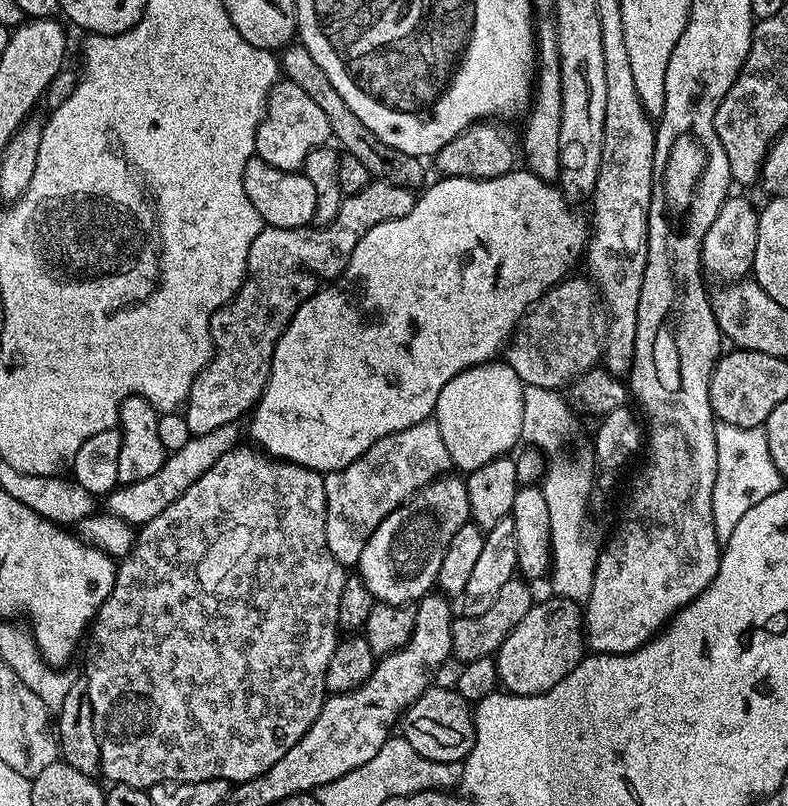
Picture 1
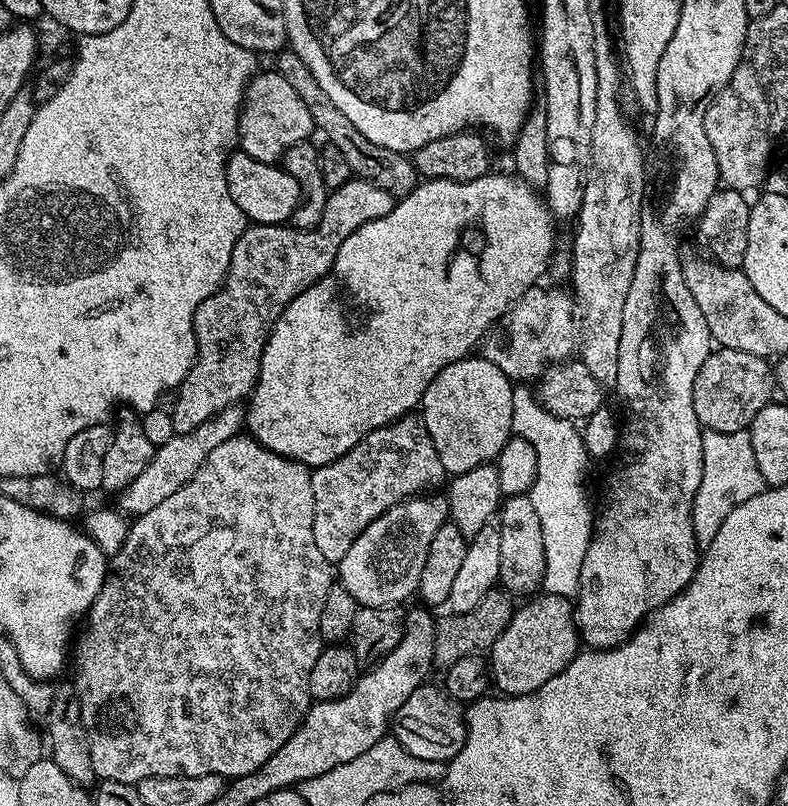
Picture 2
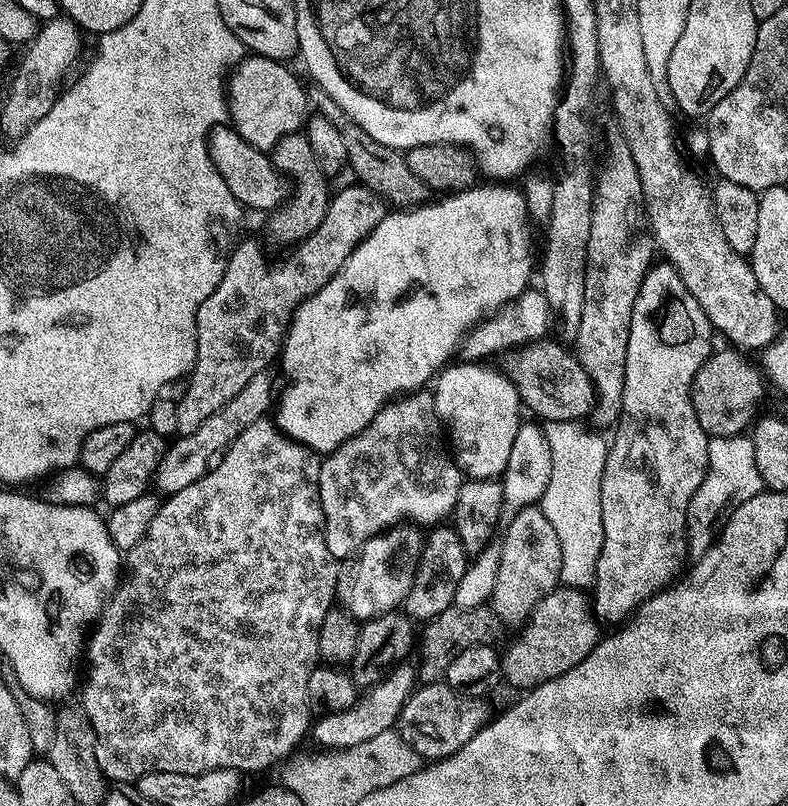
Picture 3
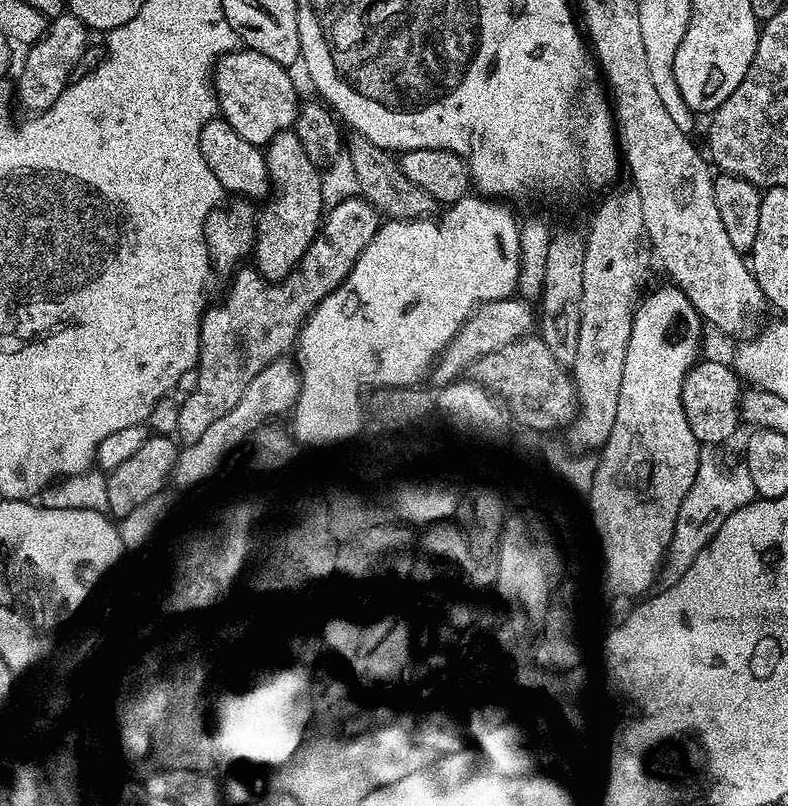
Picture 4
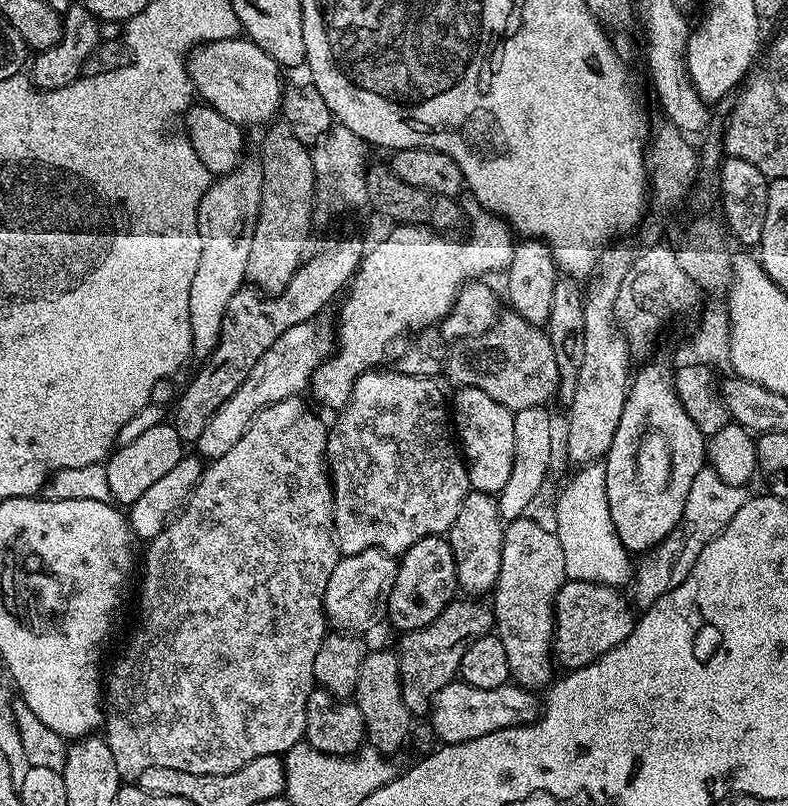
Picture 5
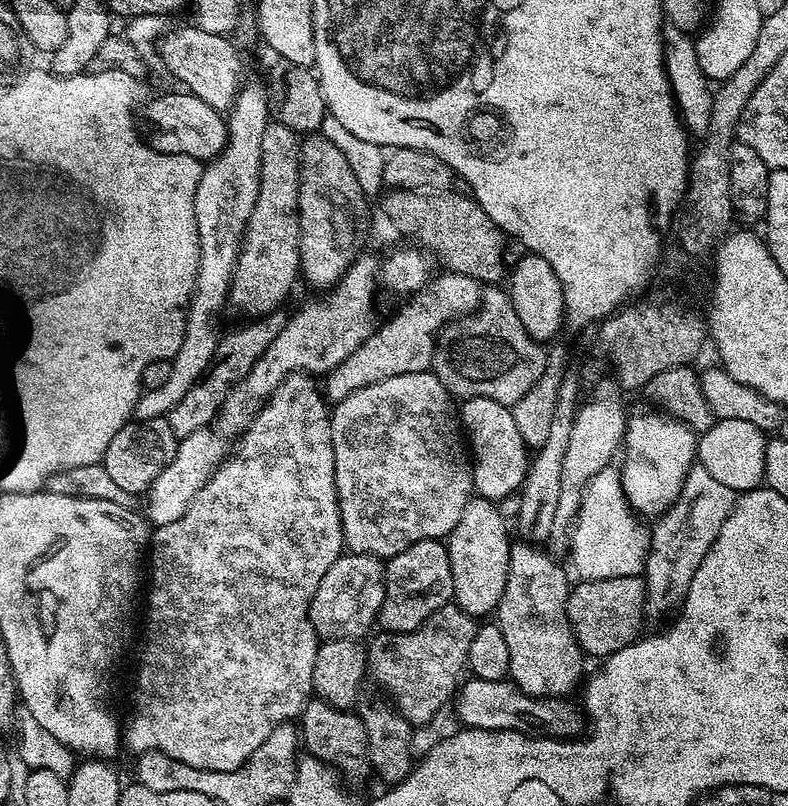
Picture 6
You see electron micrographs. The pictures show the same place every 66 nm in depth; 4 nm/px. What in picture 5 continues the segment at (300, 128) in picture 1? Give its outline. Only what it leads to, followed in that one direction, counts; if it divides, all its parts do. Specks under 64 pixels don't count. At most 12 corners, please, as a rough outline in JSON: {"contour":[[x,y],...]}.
{"contour":[[212,40],[186,59],[195,95],[264,126],[282,69],[253,40]]}

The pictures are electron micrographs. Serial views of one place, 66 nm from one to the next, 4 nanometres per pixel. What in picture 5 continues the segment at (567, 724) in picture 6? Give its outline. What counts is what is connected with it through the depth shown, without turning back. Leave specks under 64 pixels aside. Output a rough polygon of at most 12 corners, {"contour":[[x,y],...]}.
{"contour":[[515,682],[444,685],[432,699],[437,741],[461,744],[541,719]]}

